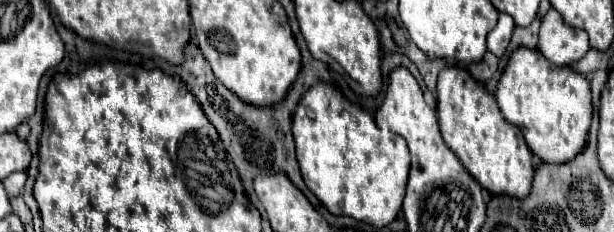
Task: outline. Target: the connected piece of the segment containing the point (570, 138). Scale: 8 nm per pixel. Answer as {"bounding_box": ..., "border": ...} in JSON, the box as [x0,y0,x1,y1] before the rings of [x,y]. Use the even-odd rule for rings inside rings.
{"bounding_box":[496,48,592,164],"border":[[[518,48],[498,80],[496,102],[504,118],[518,126],[530,150],[548,164],[564,164],[582,152],[592,120],[592,98],[586,76],[570,66],[554,66],[540,50]]]}

